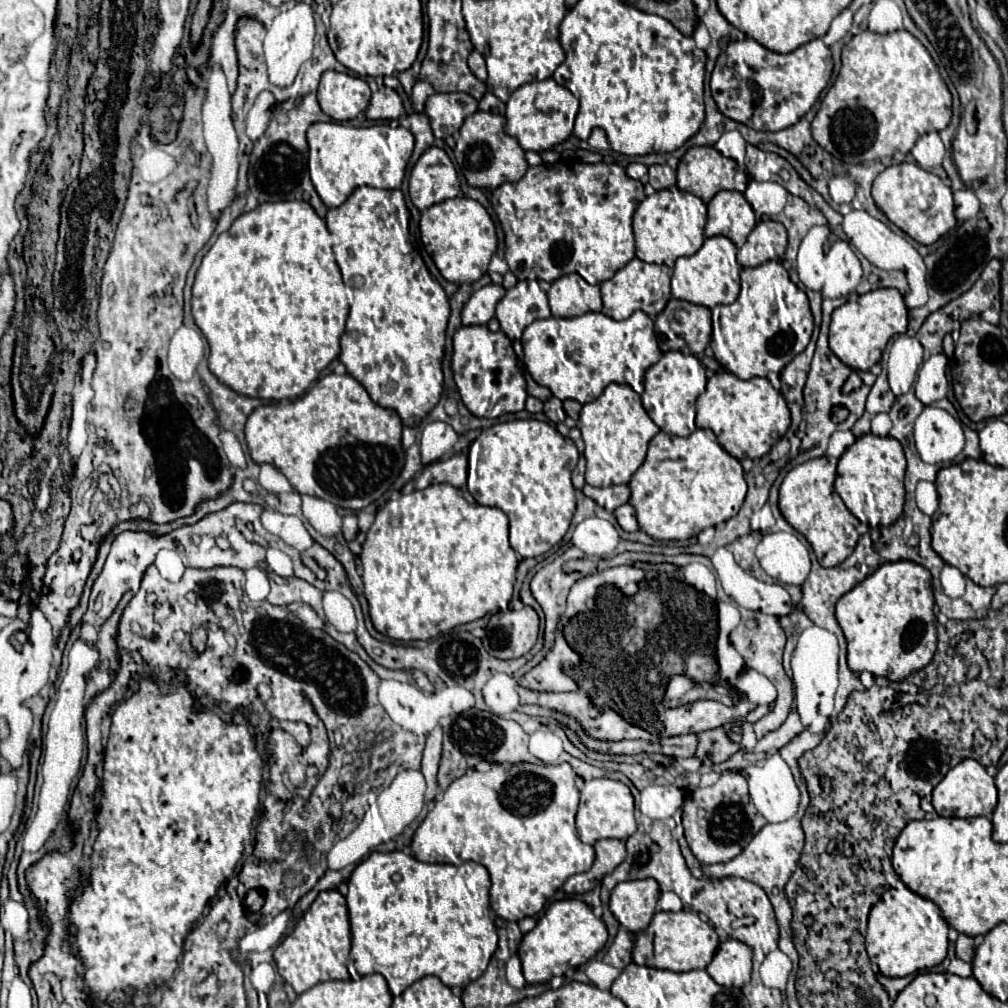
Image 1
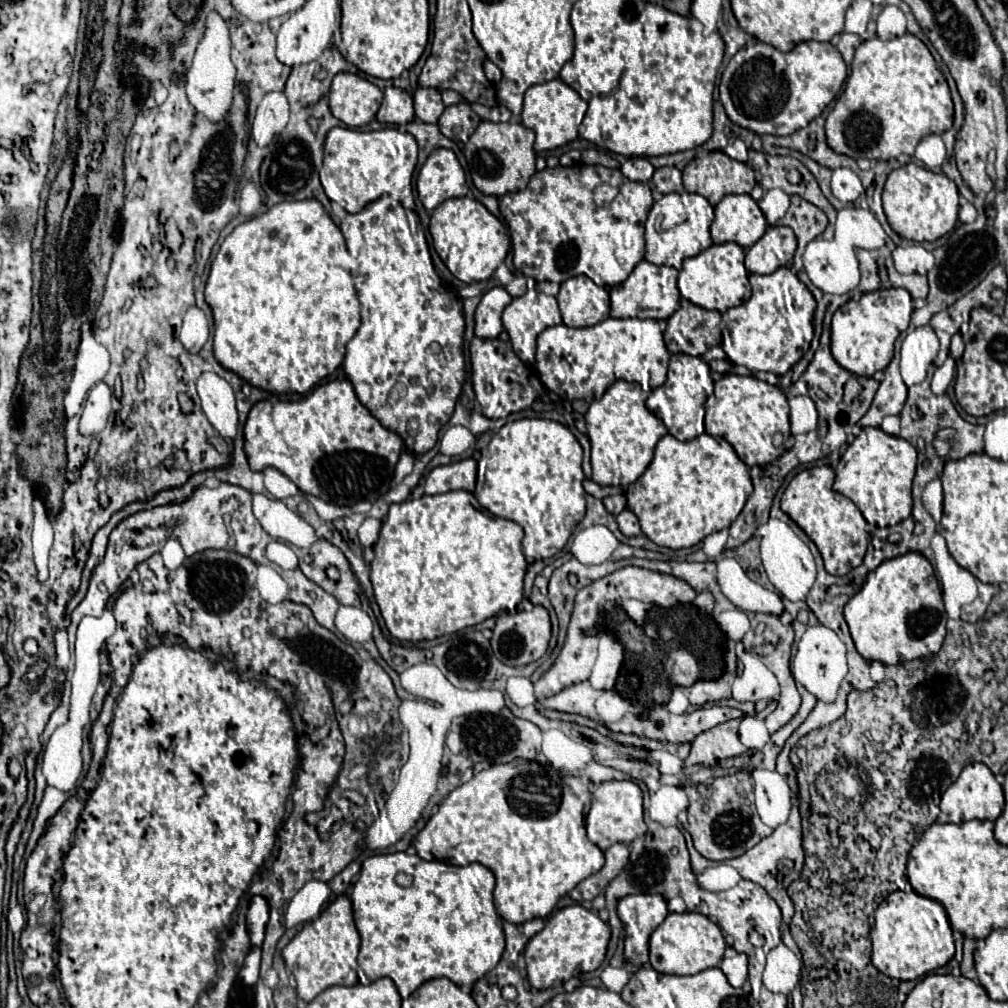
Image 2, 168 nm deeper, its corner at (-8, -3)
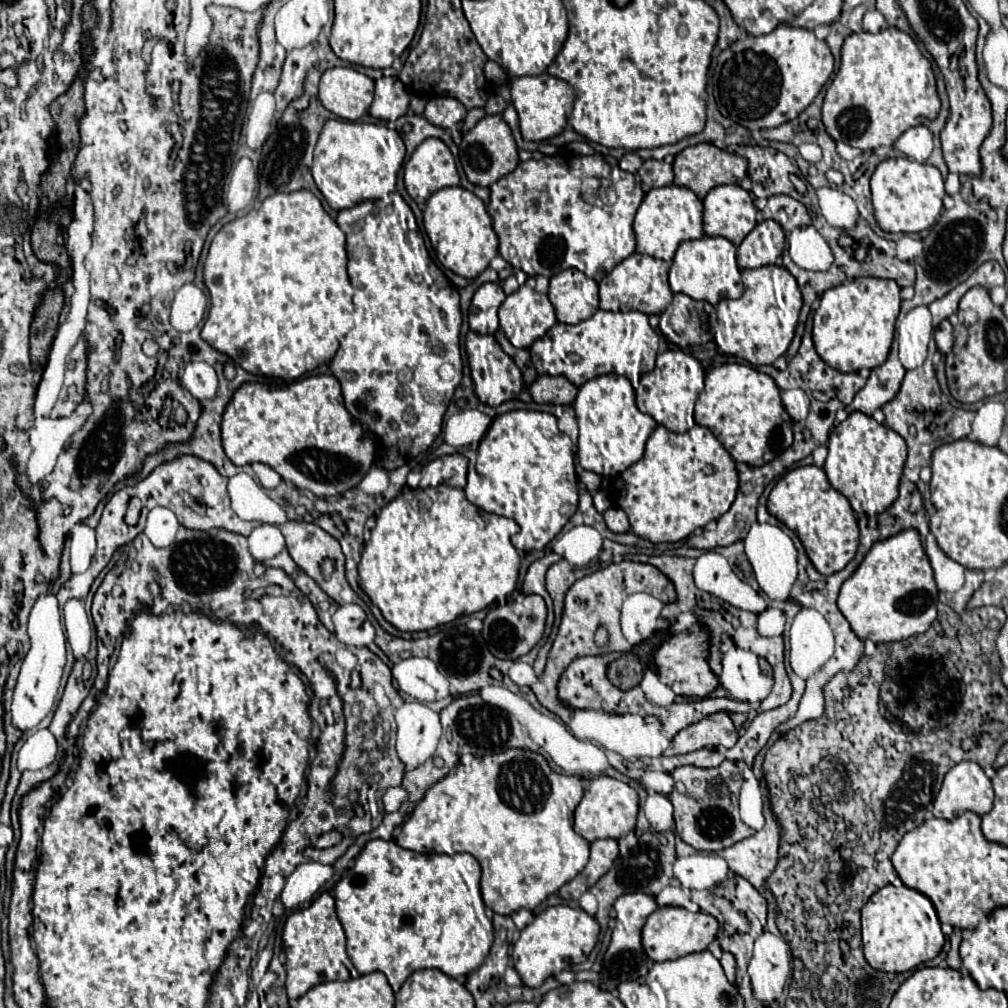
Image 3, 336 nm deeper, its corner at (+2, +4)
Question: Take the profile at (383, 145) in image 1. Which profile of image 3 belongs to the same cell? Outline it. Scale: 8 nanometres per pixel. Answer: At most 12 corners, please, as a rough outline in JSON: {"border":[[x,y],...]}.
{"border":[[332,119],[312,176],[340,211],[392,193],[404,141]]}

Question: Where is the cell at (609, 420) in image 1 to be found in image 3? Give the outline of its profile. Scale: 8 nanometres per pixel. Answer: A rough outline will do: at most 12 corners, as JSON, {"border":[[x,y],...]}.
{"border":[[626,377],[586,381],[574,401],[578,463],[618,475],[656,421]]}

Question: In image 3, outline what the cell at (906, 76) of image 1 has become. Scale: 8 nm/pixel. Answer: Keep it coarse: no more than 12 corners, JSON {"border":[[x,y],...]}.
{"border":[[850,33],[822,105],[834,141],[890,147],[934,121],[908,33]]}

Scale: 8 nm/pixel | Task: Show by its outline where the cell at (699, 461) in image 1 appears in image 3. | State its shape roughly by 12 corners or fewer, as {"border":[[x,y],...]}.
{"border":[[658,425],[618,475],[632,533],[674,543],[730,509],[708,427]]}

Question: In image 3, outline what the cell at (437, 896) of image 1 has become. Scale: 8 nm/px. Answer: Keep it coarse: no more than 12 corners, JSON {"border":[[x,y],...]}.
{"border":[[364,845],[334,887],[348,955],[394,989],[466,975],[492,921],[470,853]]}

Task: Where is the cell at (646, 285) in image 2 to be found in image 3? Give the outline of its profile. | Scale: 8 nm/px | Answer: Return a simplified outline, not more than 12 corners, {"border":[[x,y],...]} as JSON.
{"border":[[634,253],[600,281],[600,309],[660,315],[671,263]]}

